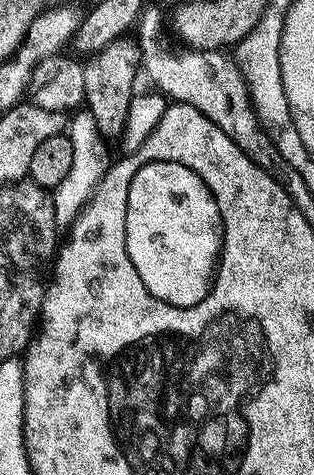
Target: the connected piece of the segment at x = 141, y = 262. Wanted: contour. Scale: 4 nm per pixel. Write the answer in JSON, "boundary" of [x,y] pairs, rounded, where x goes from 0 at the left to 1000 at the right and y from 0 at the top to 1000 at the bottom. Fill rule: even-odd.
{"boundary":[[[475,341],[411,385],[398,442],[398,528],[462,606],[500,632],[551,646],[605,648],[659,621],[701,528],[707,459],[678,406],[618,358],[570,341]]]}

